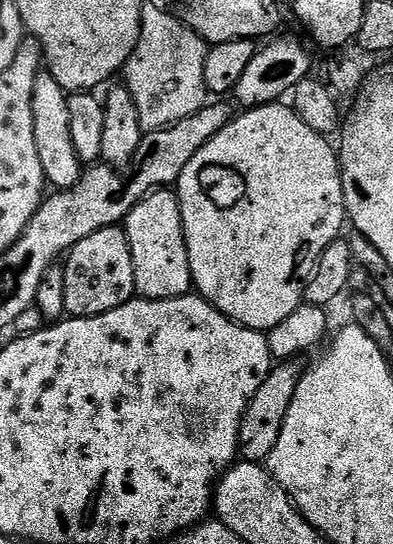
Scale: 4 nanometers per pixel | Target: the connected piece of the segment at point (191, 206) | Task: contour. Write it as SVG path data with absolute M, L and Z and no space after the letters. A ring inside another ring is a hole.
M284 103L259 105L257 109L241 112L235 119L229 121L228 126L190 163L186 163L186 171L182 171L180 180L174 186L174 192L180 198L180 214L184 224L184 238L188 248L190 259L190 271L192 272L192 284L195 292L204 300L209 301L218 312L225 313L232 321L245 325L247 329L267 331L278 327L286 315L290 315L304 301L304 287L308 284L308 278L316 270L316 261L332 245L332 242L341 236L346 225L346 210L344 207L344 188L340 178L340 158L327 136L316 133L297 115L295 108L284 106Z

